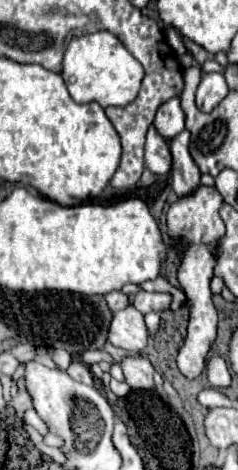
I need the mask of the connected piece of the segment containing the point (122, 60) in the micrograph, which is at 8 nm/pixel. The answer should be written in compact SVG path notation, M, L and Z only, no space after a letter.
M102 30L102 32L94 32L94 34L86 34L70 40L64 54L62 78L66 82L70 96L78 104L98 102L102 108L128 106L138 96L142 78L144 78L144 68L122 46L122 42L114 34Z

